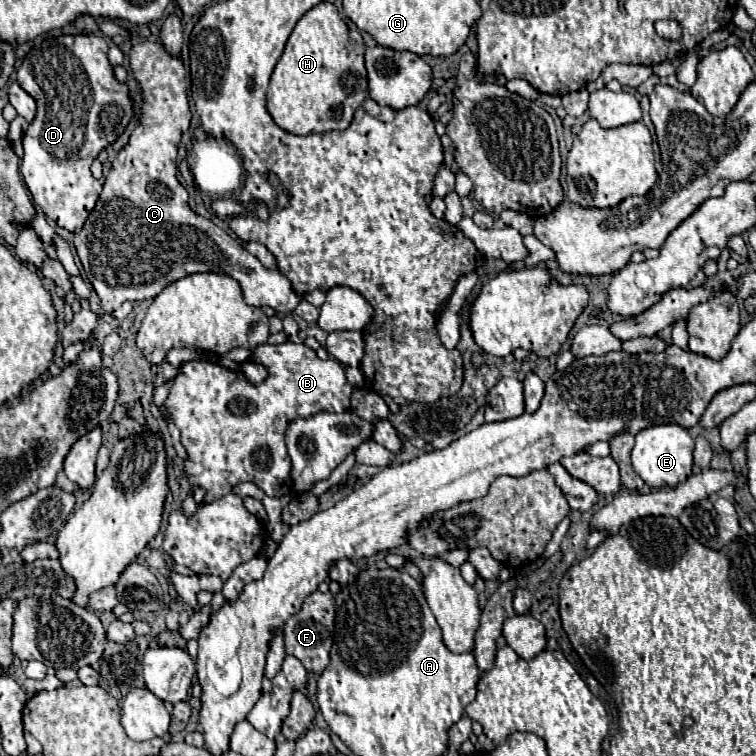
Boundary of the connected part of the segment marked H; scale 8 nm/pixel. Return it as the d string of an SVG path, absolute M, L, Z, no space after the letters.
M321 2L311 8L293 28L287 46L271 74L271 84L267 90L267 110L273 120L291 134L315 134L349 128L355 110L367 98L367 70L363 54L365 44L357 44L355 40L351 40L347 24L339 18L339 12L331 2Z

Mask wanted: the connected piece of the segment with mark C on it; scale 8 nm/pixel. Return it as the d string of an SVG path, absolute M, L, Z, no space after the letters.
M135 42L129 52L129 64L133 76L141 88L141 116L139 124L129 136L129 142L117 152L117 158L111 166L111 172L105 178L103 192L83 224L81 232L75 234L75 248L83 262L87 280L93 284L97 296L101 298L101 306L107 312L119 308L125 300L153 300L163 292L171 282L181 280L181 266L187 274L197 272L217 272L235 278L243 290L245 302L249 306L271 306L279 314L291 314L293 308L303 300L297 292L293 292L289 280L279 270L267 270L253 254L249 254L235 238L231 238L225 230L215 226L209 218L195 214L189 208L189 194L177 180L177 148L185 128L189 128L191 112L185 92L185 74L183 60L179 56L171 56L157 42Z

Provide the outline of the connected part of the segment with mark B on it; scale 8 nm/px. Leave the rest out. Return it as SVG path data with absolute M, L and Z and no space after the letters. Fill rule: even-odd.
M261 344L253 350L251 362L265 364L267 378L259 386L251 386L241 372L227 370L223 366L217 366L217 362L211 360L193 360L179 366L177 376L173 378L173 384L169 388L167 396L167 410L171 414L171 420L181 430L181 442L189 454L189 460L185 462L185 472L191 480L191 486L205 488L207 496L205 502L217 500L217 496L225 496L231 492L231 488L239 482L253 482L257 484L267 496L283 496L285 490L291 492L293 480L291 480L291 458L285 448L283 434L295 418L301 416L313 416L317 412L345 412L351 408L351 392L353 386L345 378L345 370L337 360L319 360L317 354L307 348L305 344Z

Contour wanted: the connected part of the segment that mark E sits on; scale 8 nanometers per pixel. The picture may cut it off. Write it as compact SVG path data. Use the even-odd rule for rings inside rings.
M661 424L641 430L635 436L635 446L631 452L633 468L643 478L643 482L655 490L673 488L685 482L693 470L693 438L679 424Z

